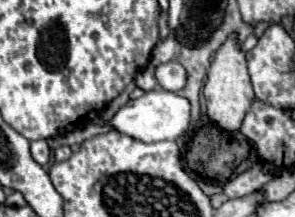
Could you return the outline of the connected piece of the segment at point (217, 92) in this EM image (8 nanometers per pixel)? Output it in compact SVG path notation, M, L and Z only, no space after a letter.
M230 34L226 42L218 48L214 64L208 70L208 82L204 86L204 96L206 96L206 106L208 106L208 116L212 122L216 122L222 130L236 132L240 130L242 118L248 112L252 100L254 100L254 90L250 84L250 74L246 66L246 54L240 50L238 44L238 34Z

